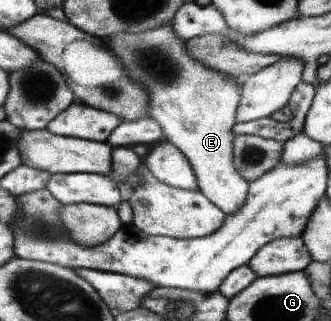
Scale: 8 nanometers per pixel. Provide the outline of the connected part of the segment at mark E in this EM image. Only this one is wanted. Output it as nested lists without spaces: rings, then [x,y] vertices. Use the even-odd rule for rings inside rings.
[[[173,19],[153,29],[140,32],[119,32],[109,36],[105,48],[116,55],[125,72],[137,83],[147,85],[149,91],[148,116],[155,120],[163,130],[163,136],[187,157],[197,179],[198,191],[226,215],[234,215],[247,200],[249,182],[239,175],[234,166],[233,128],[236,121],[236,109],[241,99],[242,80],[216,70],[215,68],[189,56],[186,43],[173,32]]]

